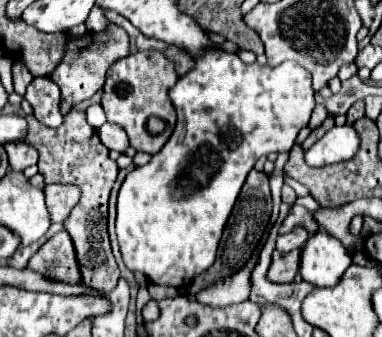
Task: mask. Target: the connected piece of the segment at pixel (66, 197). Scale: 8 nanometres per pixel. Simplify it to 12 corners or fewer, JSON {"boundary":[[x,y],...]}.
{"boundary":[[46,185],[52,223],[64,223],[80,201],[76,185]]}

